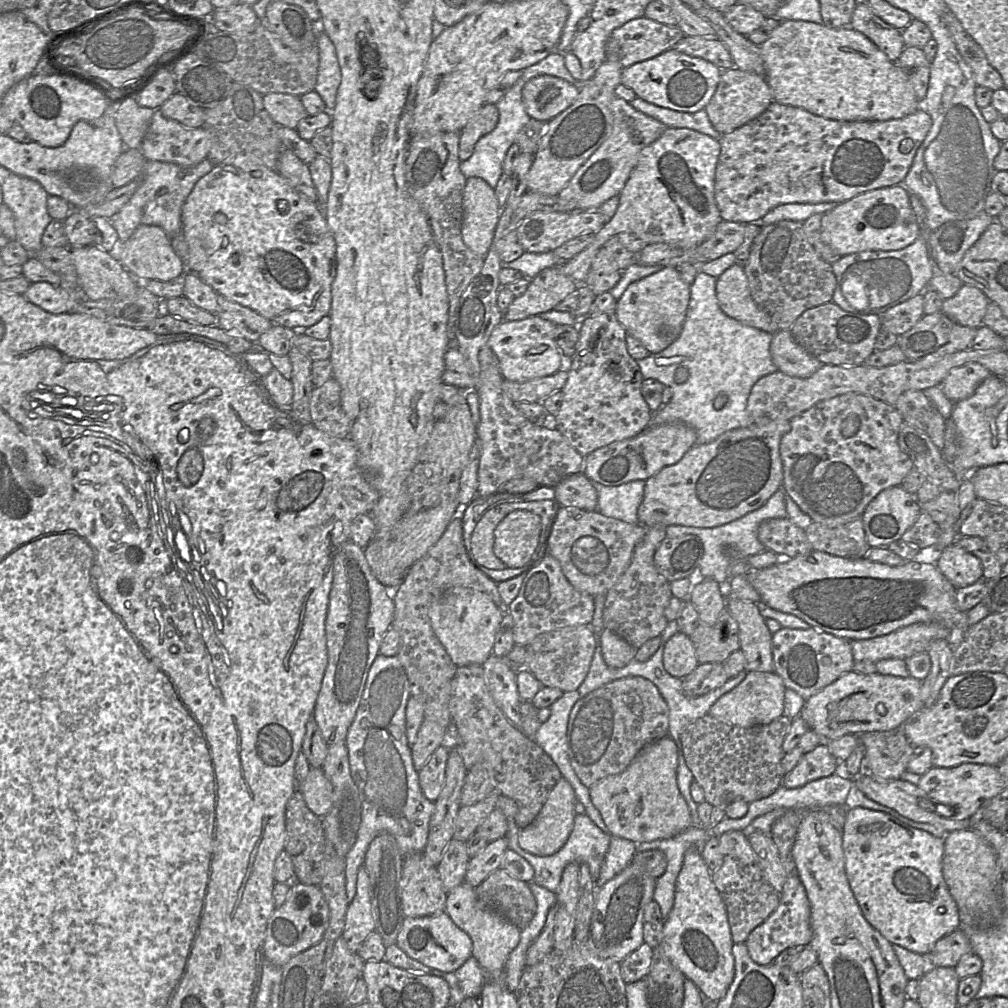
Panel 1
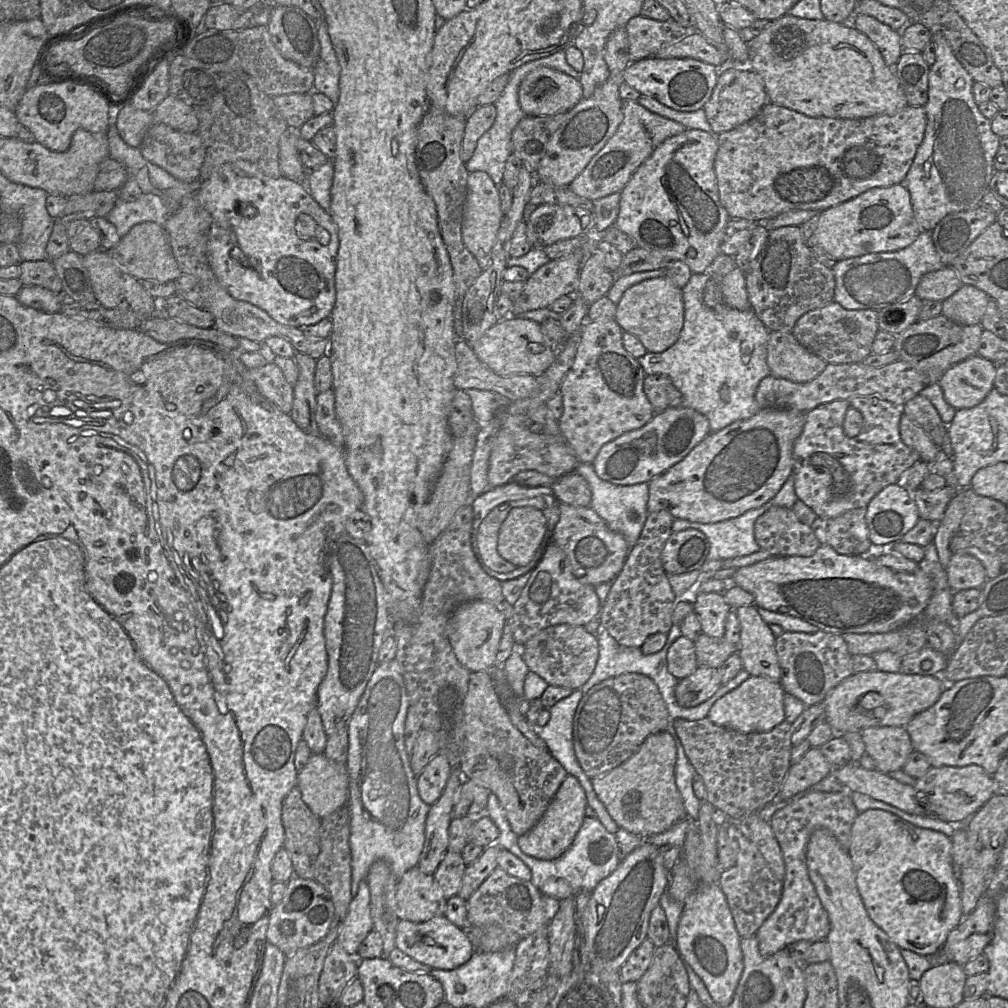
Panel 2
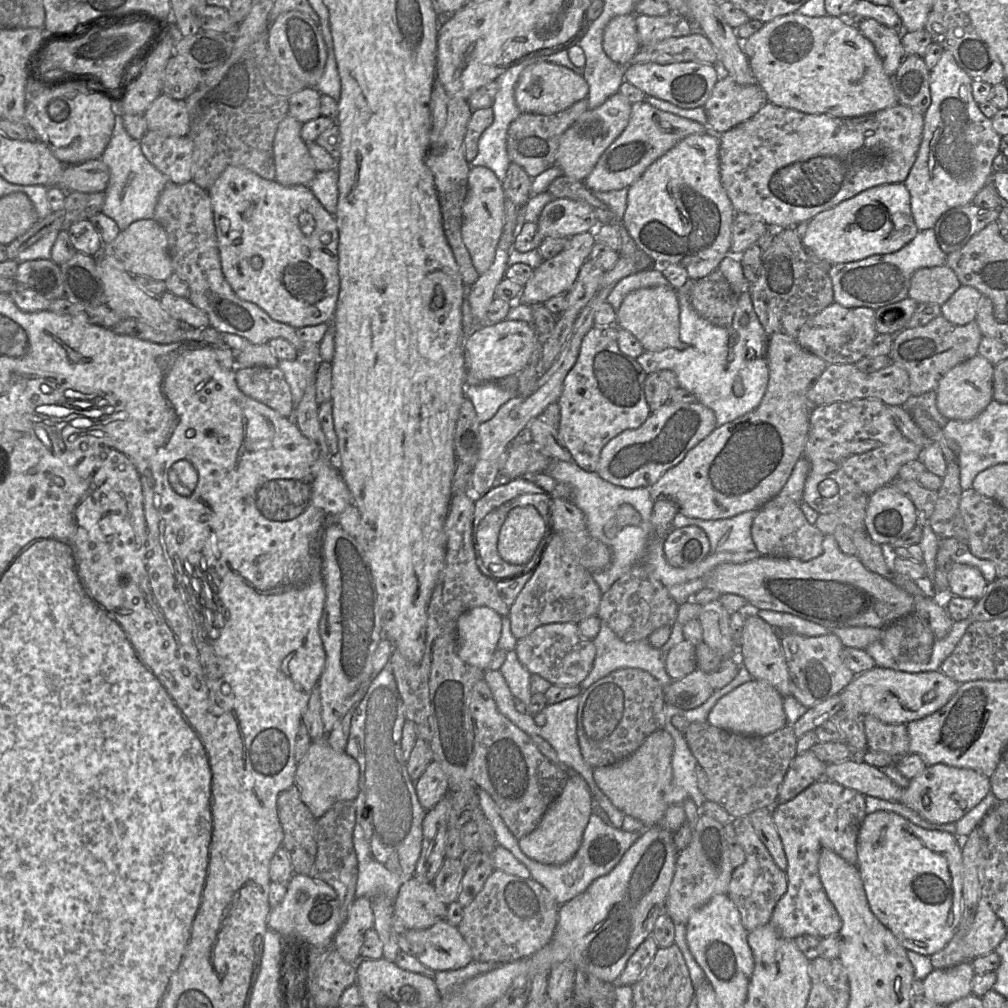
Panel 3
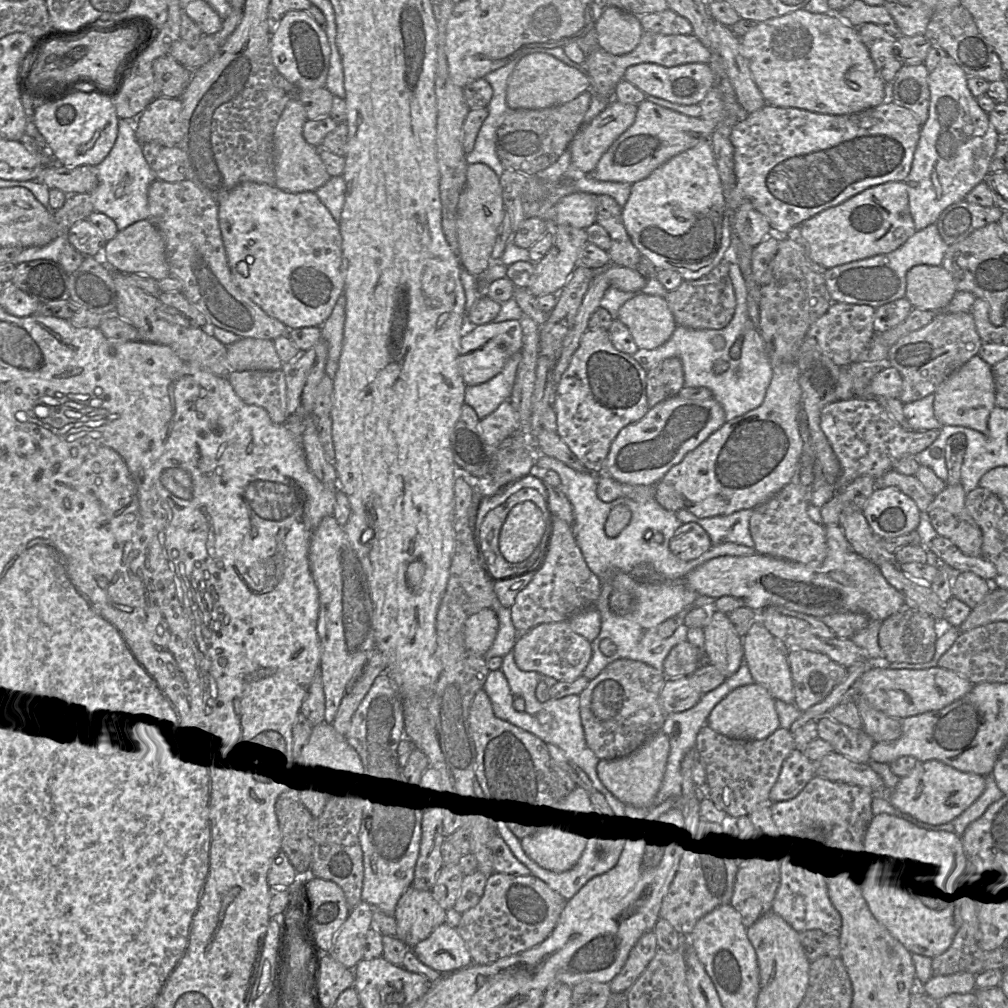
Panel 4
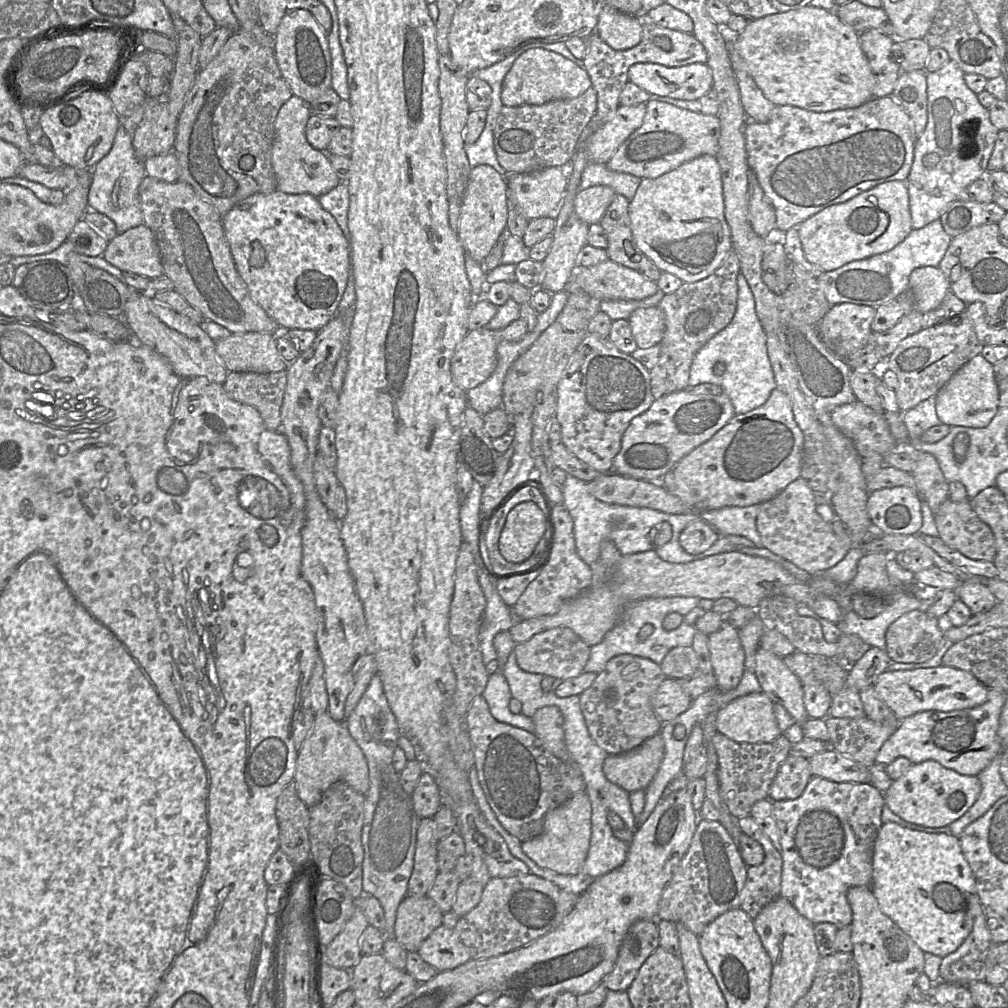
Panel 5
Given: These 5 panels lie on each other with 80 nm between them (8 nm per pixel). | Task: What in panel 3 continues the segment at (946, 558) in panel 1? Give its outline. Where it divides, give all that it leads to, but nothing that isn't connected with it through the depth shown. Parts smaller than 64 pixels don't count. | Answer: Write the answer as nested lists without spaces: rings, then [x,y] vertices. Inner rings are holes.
[[[959,563],[952,564],[948,583],[952,595],[976,601],[983,596],[988,584],[977,568]]]

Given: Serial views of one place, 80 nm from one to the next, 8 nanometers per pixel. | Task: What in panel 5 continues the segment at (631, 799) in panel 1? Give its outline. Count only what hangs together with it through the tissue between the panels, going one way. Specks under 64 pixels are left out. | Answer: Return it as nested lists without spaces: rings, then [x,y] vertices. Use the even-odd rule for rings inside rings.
[[[656,734],[632,751],[608,755],[602,770],[609,782],[632,793],[647,788],[656,775],[663,757],[664,741],[660,734]]]

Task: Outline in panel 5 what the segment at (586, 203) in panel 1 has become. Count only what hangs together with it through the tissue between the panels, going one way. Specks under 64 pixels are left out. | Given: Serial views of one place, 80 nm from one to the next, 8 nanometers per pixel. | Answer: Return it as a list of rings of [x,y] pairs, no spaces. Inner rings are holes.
[[[648,100],[642,125],[620,145],[606,165],[610,170],[639,178],[656,178],[699,156],[716,156],[719,136],[720,120],[717,115],[705,115]]]

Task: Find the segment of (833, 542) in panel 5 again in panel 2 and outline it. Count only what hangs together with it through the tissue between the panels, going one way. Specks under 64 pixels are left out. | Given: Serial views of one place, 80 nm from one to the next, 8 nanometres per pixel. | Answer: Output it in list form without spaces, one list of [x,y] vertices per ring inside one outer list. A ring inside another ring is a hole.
[[[772,506],[754,523],[754,537],[771,556],[808,557],[820,547],[811,526],[799,521],[792,508]]]

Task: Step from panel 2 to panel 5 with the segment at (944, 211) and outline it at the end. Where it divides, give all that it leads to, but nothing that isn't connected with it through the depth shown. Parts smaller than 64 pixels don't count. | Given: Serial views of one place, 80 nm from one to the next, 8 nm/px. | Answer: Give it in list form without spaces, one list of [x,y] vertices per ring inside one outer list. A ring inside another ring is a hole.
[[[949,60],[939,70],[926,72],[927,85],[927,123],[922,134],[917,138],[914,147],[914,157],[906,180],[909,197],[909,209],[912,228],[917,230],[938,220],[959,195],[975,180],[985,177],[987,164],[991,157],[997,138],[998,129],[991,123],[988,109],[978,101],[964,81],[964,72]]]

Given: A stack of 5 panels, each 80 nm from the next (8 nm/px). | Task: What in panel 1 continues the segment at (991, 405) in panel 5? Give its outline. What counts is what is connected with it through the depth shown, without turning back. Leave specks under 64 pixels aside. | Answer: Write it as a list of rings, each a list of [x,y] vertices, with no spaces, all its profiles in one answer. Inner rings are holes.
[[[970,362],[953,368],[943,380],[941,388],[947,399],[957,403],[972,396],[977,387],[990,375],[981,364]]]

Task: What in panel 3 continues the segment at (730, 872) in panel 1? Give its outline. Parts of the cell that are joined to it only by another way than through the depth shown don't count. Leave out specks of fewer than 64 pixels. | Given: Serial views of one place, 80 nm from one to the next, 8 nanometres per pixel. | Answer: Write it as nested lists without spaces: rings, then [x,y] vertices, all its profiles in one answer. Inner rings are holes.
[[[749,816],[734,818],[733,827],[736,833],[738,843],[744,850],[745,861],[741,866],[735,868],[732,872],[732,877],[729,883],[727,894],[737,907],[741,916],[741,922],[745,930],[747,932],[750,932],[770,922],[776,904],[787,890],[787,877],[785,871],[779,869],[779,867],[774,862],[772,856],[768,852],[767,848],[759,839]]]

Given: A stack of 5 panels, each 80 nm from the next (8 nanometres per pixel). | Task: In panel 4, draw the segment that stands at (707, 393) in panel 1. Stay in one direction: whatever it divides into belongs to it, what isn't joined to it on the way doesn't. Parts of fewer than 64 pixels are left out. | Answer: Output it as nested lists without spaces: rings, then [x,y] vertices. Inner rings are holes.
[[[732,255],[728,256],[729,275],[732,281],[736,296],[736,309],[731,322],[723,329],[702,329],[695,330],[683,326],[677,326],[670,339],[663,345],[653,349],[638,349],[632,356],[648,372],[655,368],[663,360],[678,358],[683,366],[684,387],[705,387],[712,392],[712,398],[719,402],[724,410],[726,421],[739,417],[759,407],[772,379],[772,366],[765,343],[759,331],[759,308],[758,303],[748,293],[746,282],[740,270],[740,266],[733,260]],[[718,360],[729,363],[728,369],[722,374],[714,373],[714,365]]]

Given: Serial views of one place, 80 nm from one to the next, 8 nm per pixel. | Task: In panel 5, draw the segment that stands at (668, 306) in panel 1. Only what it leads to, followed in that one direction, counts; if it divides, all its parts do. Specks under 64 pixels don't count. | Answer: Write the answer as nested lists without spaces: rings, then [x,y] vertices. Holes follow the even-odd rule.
[[[657,306],[634,310],[628,322],[638,348],[651,348],[663,339],[666,330],[665,318]]]

